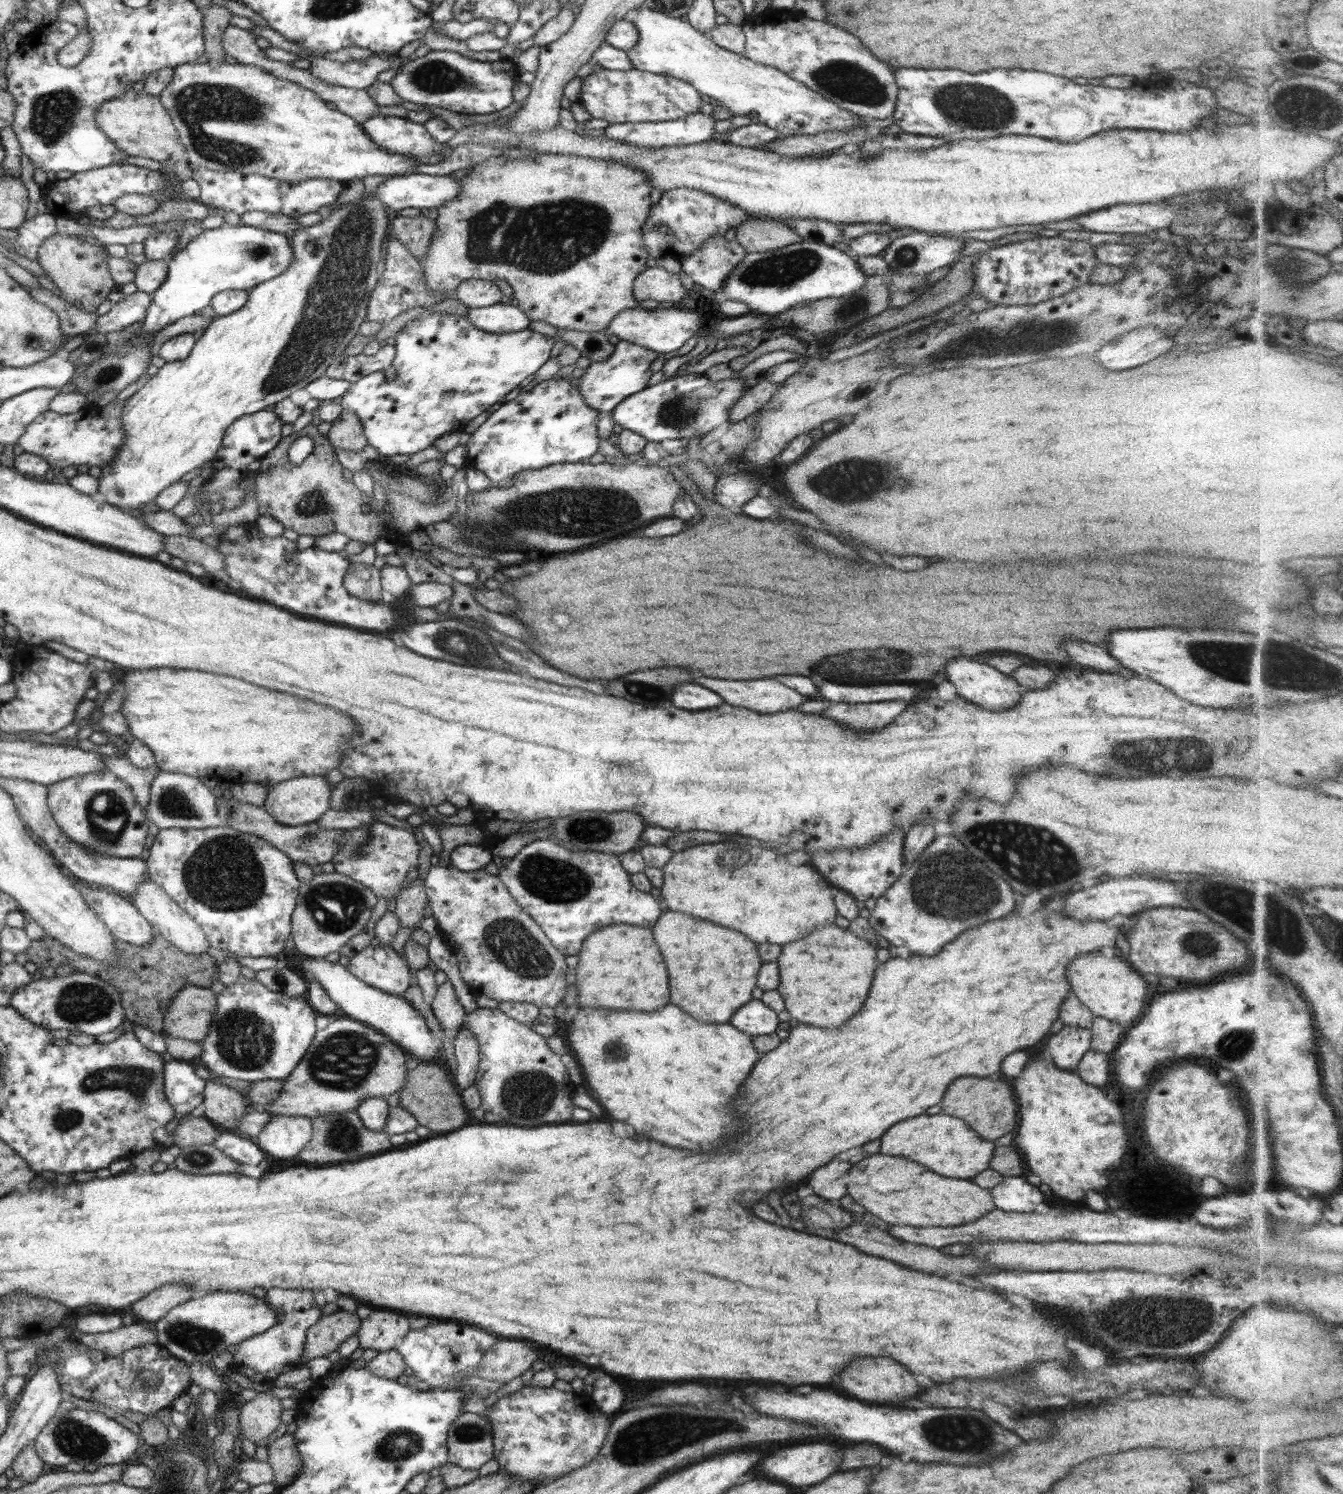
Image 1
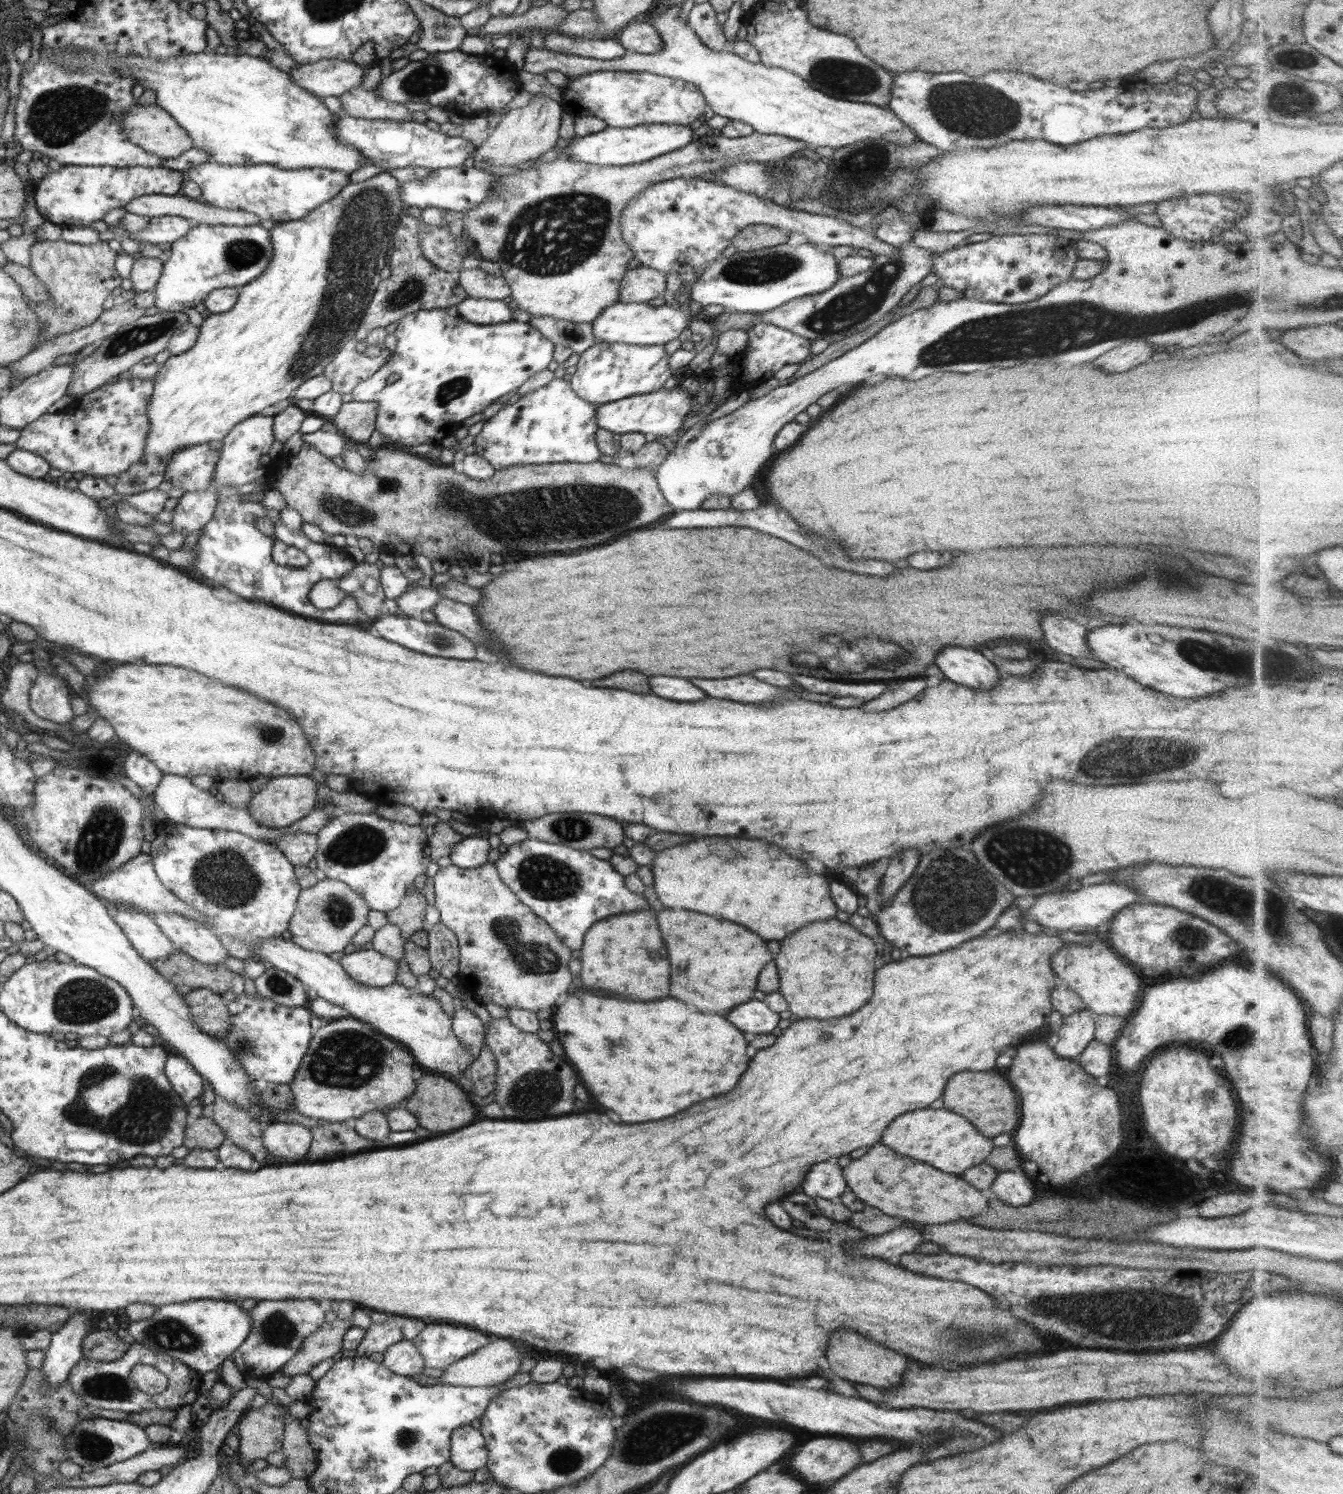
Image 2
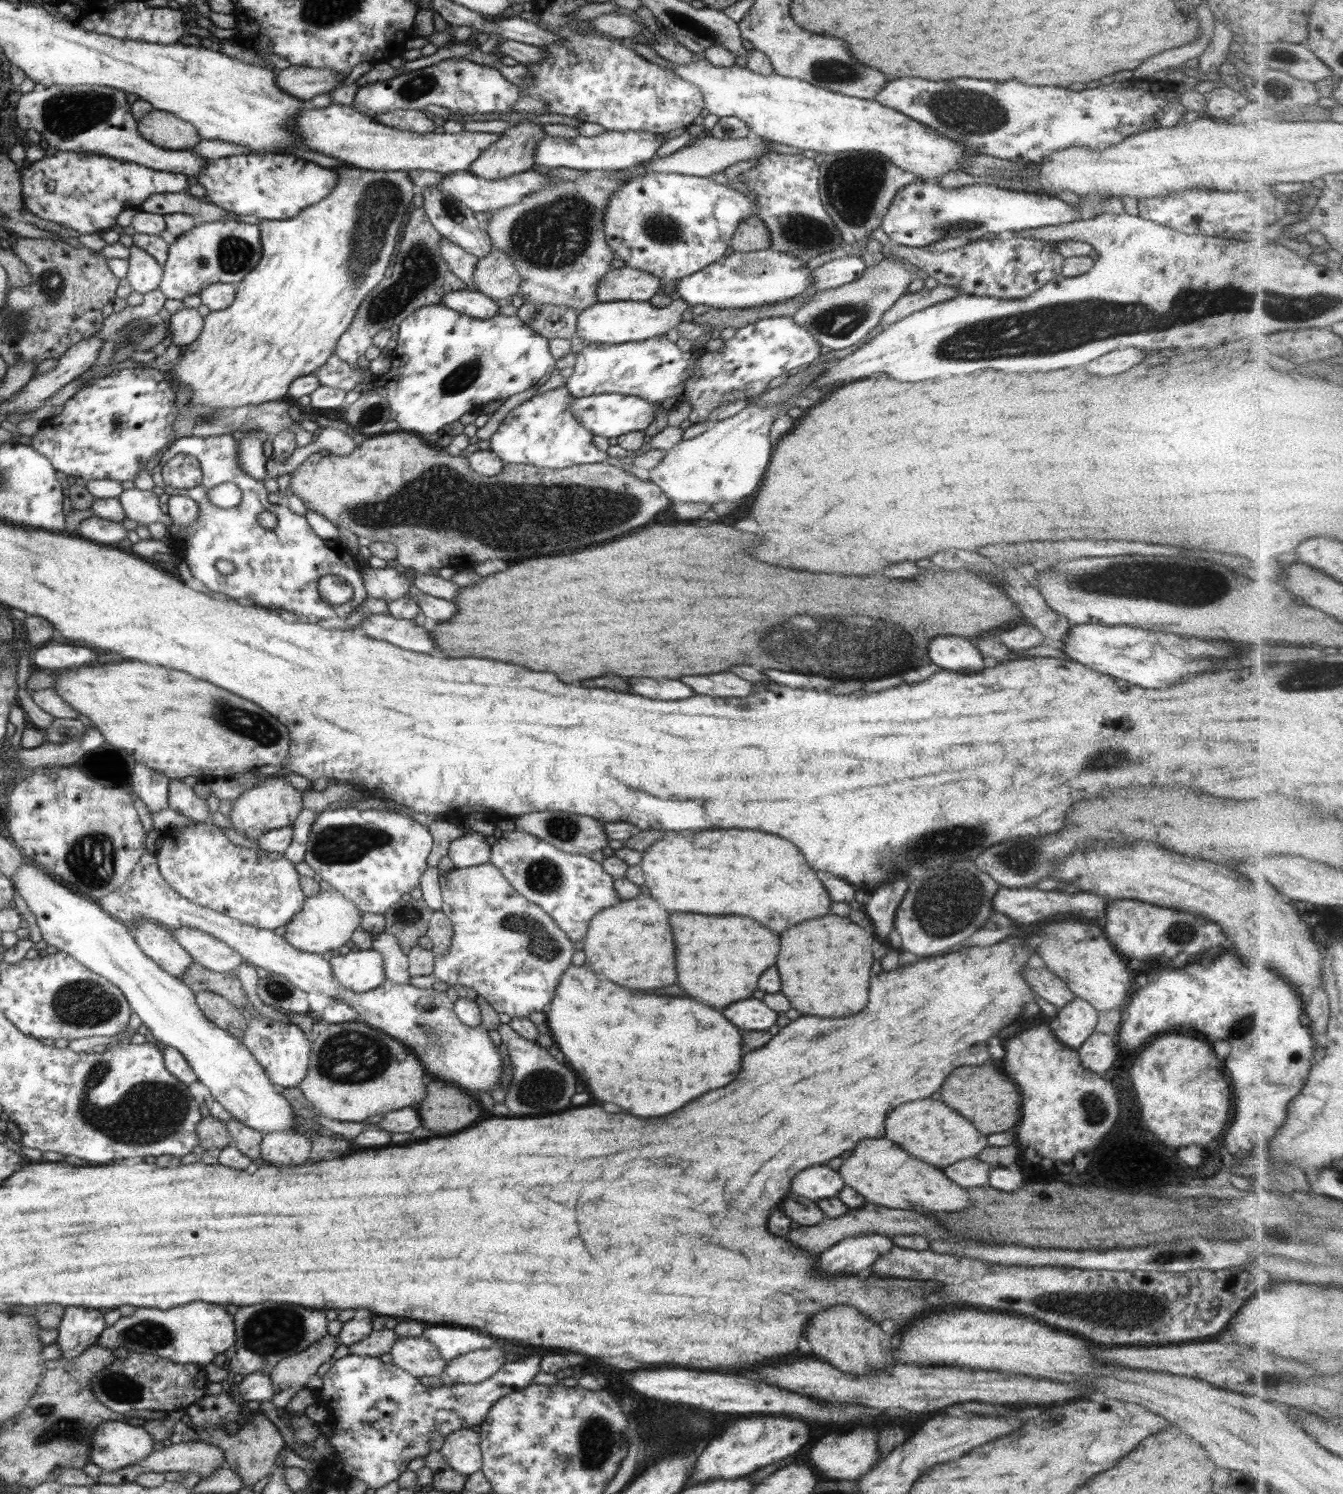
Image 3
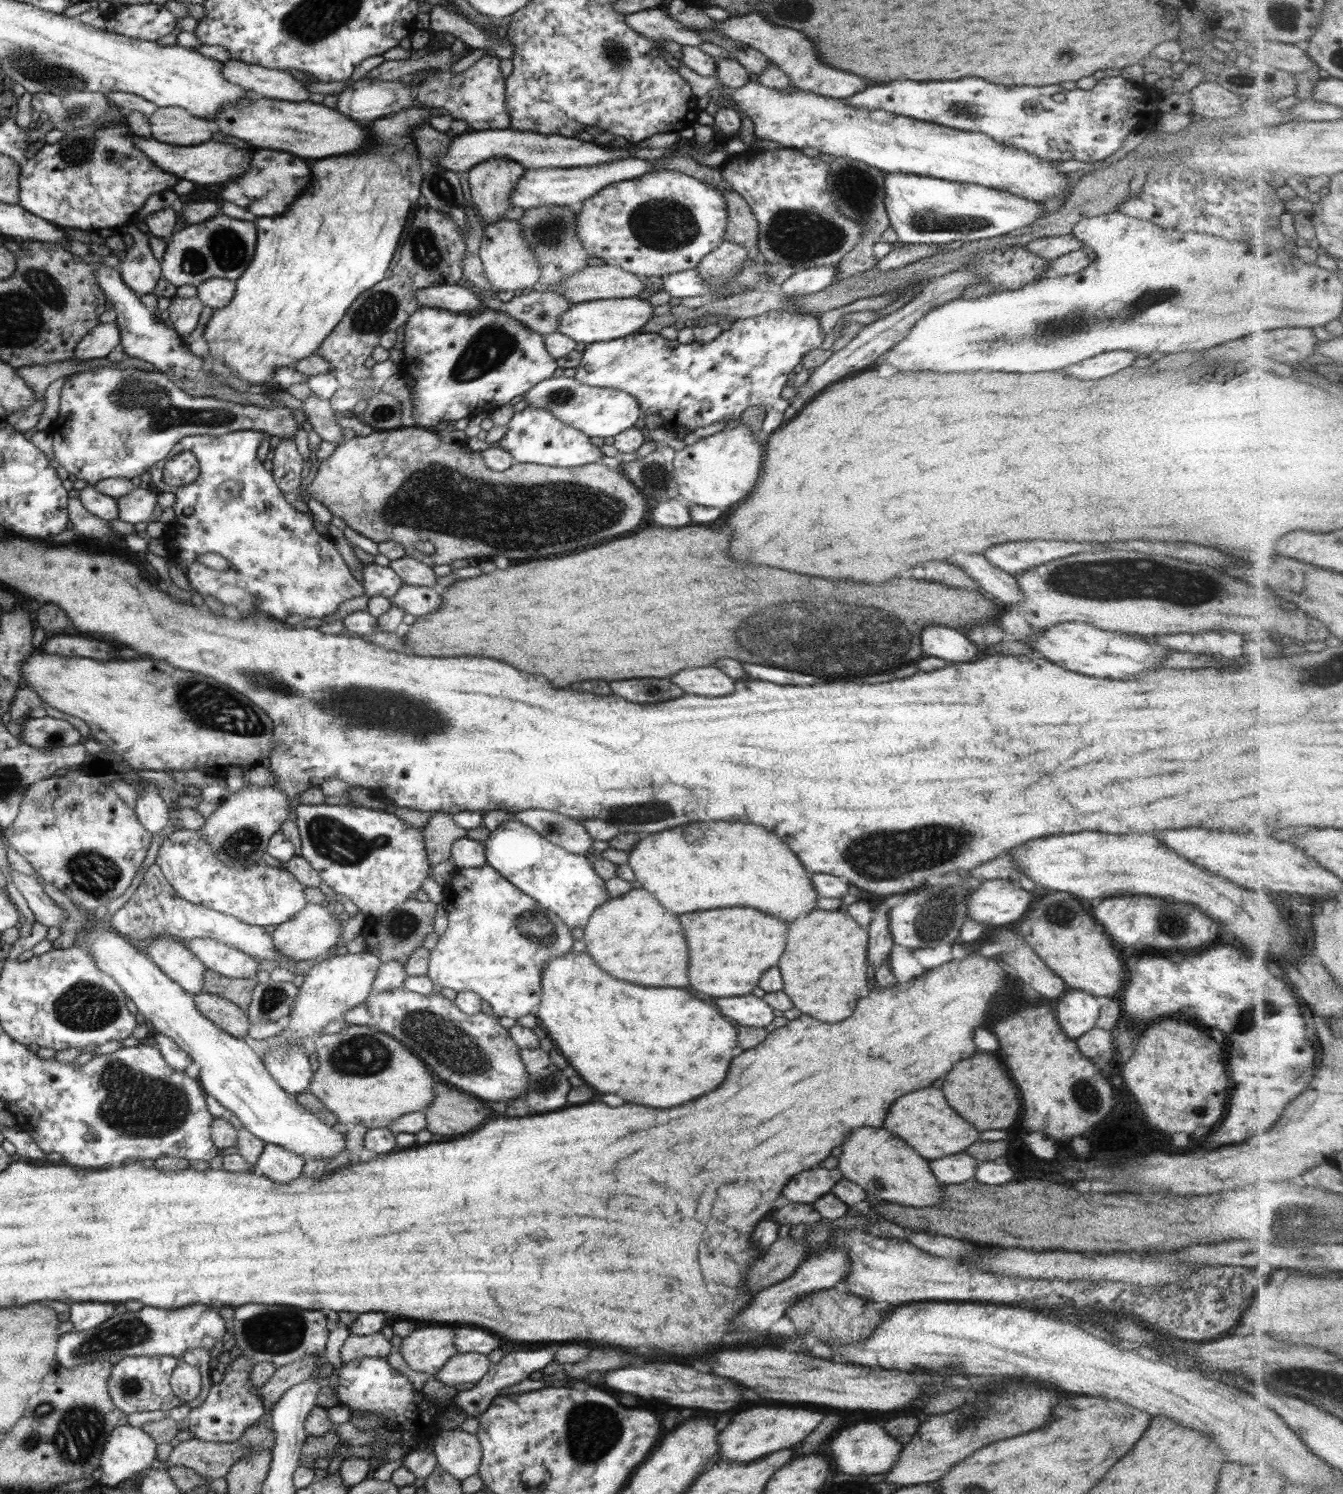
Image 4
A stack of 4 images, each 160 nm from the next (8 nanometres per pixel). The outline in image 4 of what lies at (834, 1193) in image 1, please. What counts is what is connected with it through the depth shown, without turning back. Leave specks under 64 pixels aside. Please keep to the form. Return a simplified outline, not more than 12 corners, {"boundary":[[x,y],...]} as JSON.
{"boundary":[[835,1167],[804,1170],[784,1188],[784,1198],[812,1204],[843,1177]]}

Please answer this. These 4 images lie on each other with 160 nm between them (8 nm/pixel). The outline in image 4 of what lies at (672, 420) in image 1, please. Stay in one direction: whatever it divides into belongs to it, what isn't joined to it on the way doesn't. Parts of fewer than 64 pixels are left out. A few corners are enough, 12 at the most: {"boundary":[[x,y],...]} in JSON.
{"boundary":[[548,378],[523,400],[593,436],[643,417],[627,392]]}

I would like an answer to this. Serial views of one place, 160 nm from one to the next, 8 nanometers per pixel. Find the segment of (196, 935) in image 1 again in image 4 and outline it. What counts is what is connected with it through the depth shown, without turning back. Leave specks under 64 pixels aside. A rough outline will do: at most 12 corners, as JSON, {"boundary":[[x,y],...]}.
{"boundary":[[220,941],[186,945],[207,969],[228,978],[256,977],[254,957]]}

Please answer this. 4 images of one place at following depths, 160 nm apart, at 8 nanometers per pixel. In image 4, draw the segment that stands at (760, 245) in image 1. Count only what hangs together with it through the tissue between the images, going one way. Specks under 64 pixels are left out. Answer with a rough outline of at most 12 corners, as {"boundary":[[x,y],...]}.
{"boundary":[[715,187],[726,201],[726,241],[741,244],[749,258],[757,249],[759,224],[743,196]]}

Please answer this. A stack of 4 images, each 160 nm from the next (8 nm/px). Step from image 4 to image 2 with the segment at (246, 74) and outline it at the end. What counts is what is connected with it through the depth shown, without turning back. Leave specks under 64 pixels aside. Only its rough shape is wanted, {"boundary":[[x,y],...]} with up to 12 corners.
{"boundary":[[324,59],[289,72],[300,88],[321,98],[361,86],[366,69]]}

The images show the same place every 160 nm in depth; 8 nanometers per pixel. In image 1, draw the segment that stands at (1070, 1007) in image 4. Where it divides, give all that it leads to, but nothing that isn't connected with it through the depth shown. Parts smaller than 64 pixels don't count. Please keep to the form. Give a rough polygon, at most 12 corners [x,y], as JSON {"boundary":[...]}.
{"boundary":[[1089,1028],[1051,1034],[1042,1055],[1074,1071],[1091,1049]]}

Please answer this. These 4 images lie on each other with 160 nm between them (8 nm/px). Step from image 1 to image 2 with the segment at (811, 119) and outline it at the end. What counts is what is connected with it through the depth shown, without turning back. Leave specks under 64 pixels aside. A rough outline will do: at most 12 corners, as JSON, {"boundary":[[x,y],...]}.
{"boundary":[[674,7],[660,52],[596,60],[530,44],[522,68],[636,71],[699,88],[756,133],[839,149],[918,140],[890,110],[714,52]]}

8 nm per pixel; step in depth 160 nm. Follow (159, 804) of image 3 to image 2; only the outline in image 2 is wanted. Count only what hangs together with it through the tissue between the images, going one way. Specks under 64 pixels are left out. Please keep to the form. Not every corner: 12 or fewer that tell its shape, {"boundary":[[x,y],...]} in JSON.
{"boundary":[[132,751],[124,762],[126,776],[143,792],[154,794],[163,772]]}

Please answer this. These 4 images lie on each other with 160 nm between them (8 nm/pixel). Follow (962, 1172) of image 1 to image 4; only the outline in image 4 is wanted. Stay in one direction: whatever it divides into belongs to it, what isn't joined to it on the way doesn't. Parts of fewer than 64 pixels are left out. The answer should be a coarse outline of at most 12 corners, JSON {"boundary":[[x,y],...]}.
{"boundary":[[942,1090],[890,1106],[884,1126],[929,1161],[964,1153],[980,1132]]}

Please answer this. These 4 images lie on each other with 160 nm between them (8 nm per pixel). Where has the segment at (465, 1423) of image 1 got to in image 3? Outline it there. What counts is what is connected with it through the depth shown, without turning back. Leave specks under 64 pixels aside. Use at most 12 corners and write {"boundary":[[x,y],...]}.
{"boundary":[[446,1436],[439,1454],[458,1474],[481,1470],[480,1436]]}

